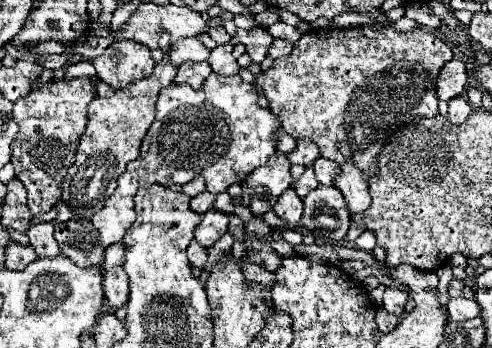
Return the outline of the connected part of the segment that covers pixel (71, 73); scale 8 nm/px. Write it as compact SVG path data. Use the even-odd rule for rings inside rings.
M80 61L80 63L74 63L74 65L66 71L64 79L66 79L66 81L70 81L70 79L74 79L74 77L82 77L82 75L98 77L98 75L96 75L96 69L94 69L94 65L92 65L90 61Z

